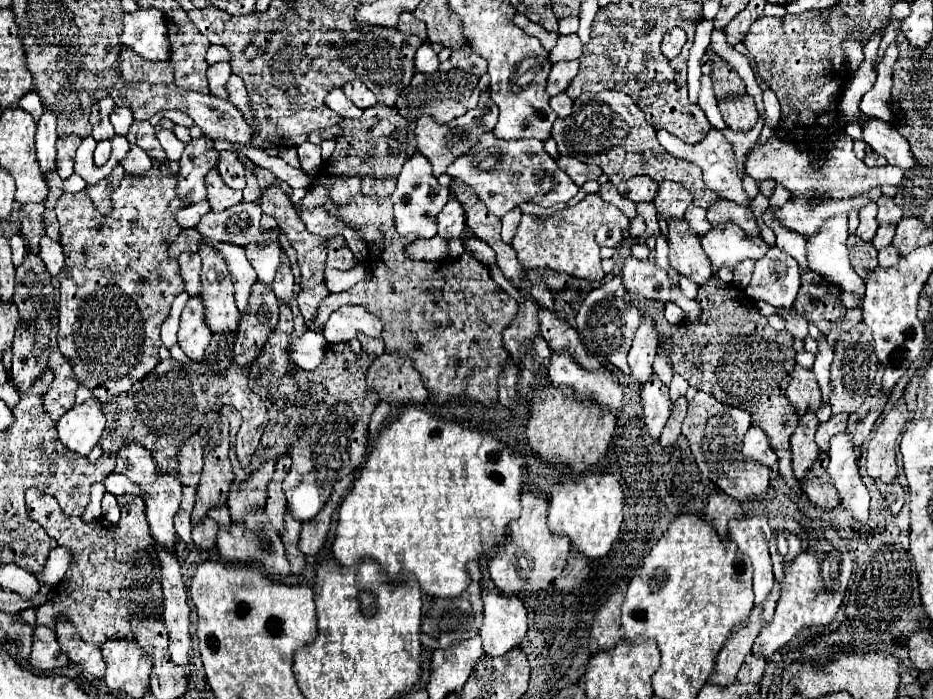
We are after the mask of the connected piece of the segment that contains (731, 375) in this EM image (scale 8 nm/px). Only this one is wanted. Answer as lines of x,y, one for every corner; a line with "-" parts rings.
714,275
706,285
698,287
696,301
702,309
702,315
698,321
682,321
678,331
672,335
672,353
670,359
686,359
686,379
692,387
710,393
718,401
726,405
738,405
746,411
752,413
752,425
760,427
766,431
770,437
770,445
778,455
778,465
780,465
780,475
786,479
786,483
800,491
800,483
794,479
792,465
790,465
790,435
796,429
798,423
798,413
790,405
786,397
786,387
790,381
790,373
796,365
794,357
796,351
792,347
794,337
788,331
776,331
768,325
766,317
758,313
754,303
746,297
744,291
740,291
738,285
734,283
724,283
716,279

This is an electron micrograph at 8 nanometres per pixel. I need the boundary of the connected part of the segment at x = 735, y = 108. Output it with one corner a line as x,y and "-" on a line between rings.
726,95
720,101
720,111
724,115
724,121
734,131
748,131
758,121
758,111
754,105
754,99
750,95

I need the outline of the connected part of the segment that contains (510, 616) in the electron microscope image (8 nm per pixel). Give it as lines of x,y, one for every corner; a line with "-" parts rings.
482,591
482,629
484,651
488,657
504,655
518,647
526,635
528,619
524,603
516,595
502,595
498,591

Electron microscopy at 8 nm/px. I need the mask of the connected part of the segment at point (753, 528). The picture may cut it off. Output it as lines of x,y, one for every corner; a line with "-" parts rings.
764,515
740,517
730,521
730,539
738,545
742,553
746,553
752,559
756,605
764,603
764,599
768,597
774,585
772,563
768,553
770,535
772,535
772,529
768,527

